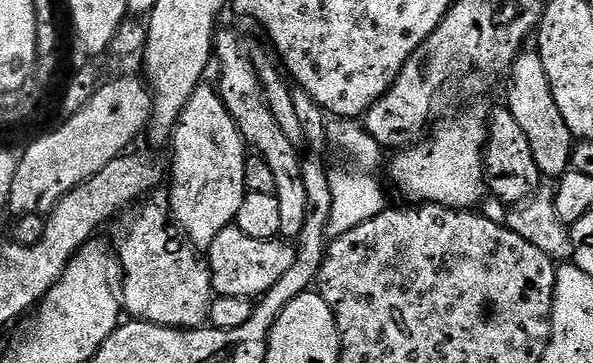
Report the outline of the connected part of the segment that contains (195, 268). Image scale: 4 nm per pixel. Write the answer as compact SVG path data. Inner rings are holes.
M151 209L144 217L139 217L131 225L127 238L119 245L119 261L123 264L123 289L121 285L121 305L131 312L137 321L147 321L150 325L163 325L166 329L188 331L208 324L211 316L213 290L211 271L206 264L199 262L200 254L194 248L178 249L171 245L171 233L167 230L169 217L166 212Z

